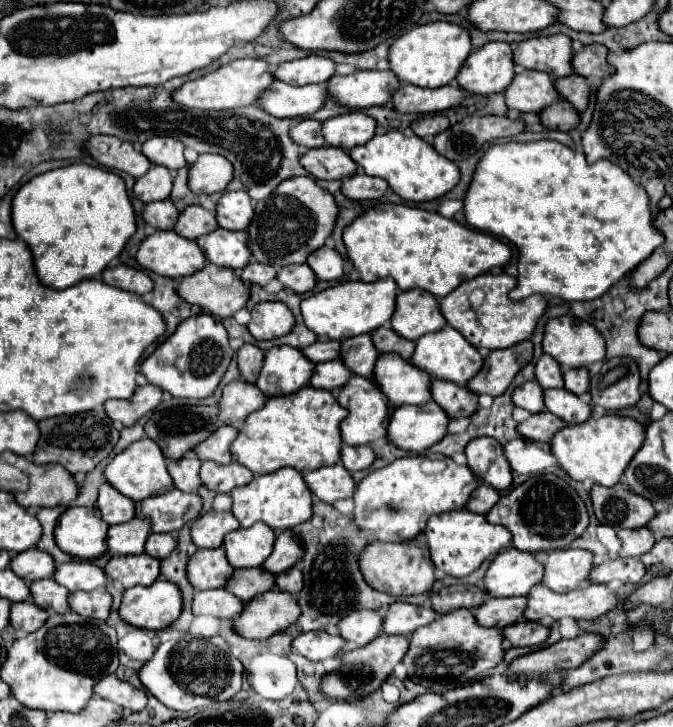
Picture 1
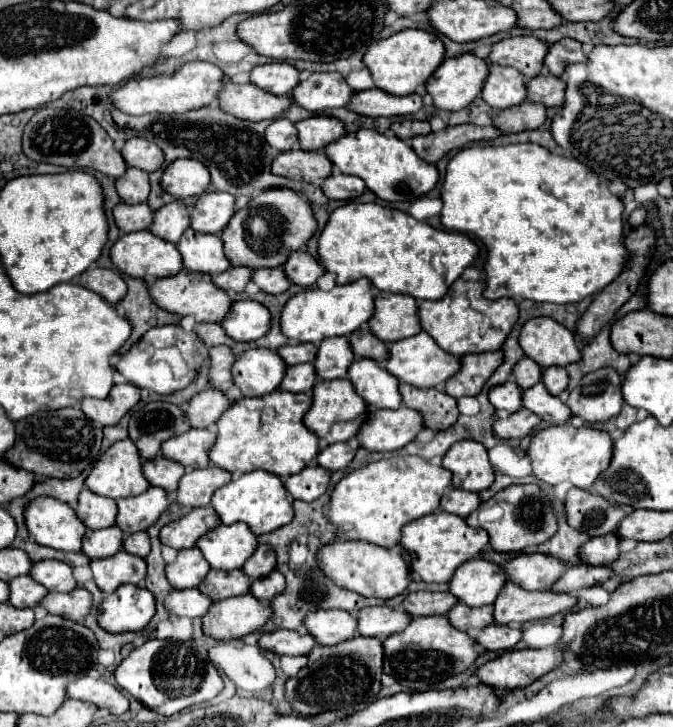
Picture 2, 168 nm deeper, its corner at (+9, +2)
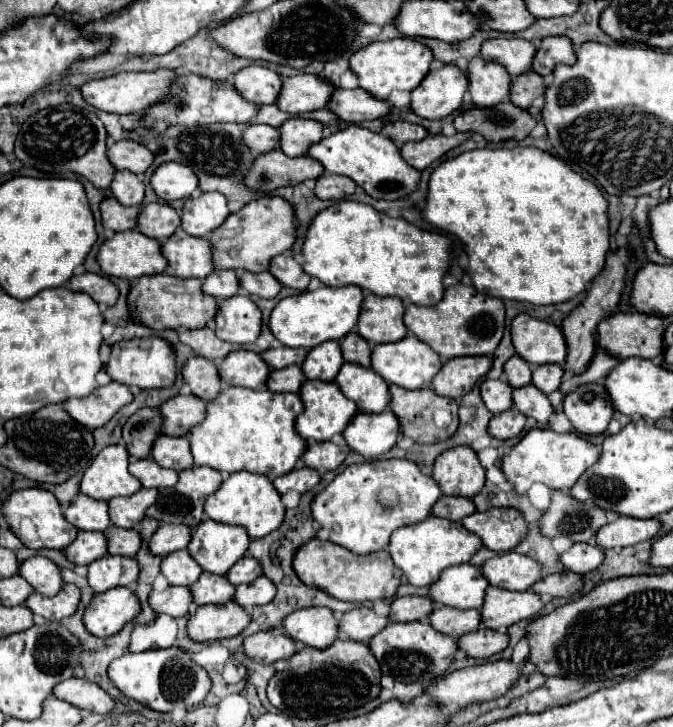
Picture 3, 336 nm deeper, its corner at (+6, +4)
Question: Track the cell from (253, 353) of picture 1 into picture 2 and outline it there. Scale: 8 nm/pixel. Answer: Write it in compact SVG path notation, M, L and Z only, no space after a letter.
M213 346L209 350L209 356L211 356L211 372L209 372L211 384L219 390L229 390L235 384L231 368L237 356L227 346Z

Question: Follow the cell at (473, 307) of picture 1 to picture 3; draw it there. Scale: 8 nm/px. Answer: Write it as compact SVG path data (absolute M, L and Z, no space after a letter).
M456 284L444 290L444 298L436 306L412 306L404 310L404 324L418 340L426 342L442 360L458 356L492 356L504 332L504 304L474 290L474 286Z

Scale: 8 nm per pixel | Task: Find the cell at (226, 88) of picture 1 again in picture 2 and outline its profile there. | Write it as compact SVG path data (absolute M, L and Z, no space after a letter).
M189 62L185 64L179 72L171 76L151 76L151 78L139 78L139 80L129 80L125 86L113 90L111 100L113 104L123 110L125 114L179 114L179 112L189 112L197 110L201 106L211 106L219 102L219 90L221 86L229 82L225 72L211 64L211 62Z

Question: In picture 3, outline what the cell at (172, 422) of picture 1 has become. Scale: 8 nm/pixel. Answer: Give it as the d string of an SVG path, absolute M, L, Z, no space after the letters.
M142 408L132 414L122 428L122 442L132 458L148 458L152 442L162 424L158 408Z

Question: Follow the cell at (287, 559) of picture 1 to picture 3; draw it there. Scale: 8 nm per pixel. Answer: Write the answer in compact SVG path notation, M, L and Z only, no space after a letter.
M252 556L240 558L240 560L226 572L228 582L234 584L234 586L238 586L238 584L250 584L250 582L256 580L258 576L262 576L260 562L254 560Z

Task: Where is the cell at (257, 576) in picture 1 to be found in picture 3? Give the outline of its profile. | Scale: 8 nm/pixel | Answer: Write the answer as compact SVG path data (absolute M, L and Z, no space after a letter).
M202 572L196 584L190 586L192 592L192 604L194 606L204 606L204 604L224 604L232 600L234 596L234 586L228 584L224 576L212 574L212 572Z

